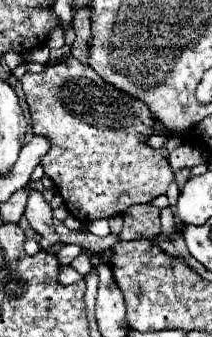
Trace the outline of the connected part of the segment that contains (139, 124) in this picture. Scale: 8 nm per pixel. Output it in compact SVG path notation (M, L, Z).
M73 56L47 66L41 74L27 72L21 78L21 84L33 120L33 134L41 134L51 142L49 152L39 164L55 182L71 216L89 224L125 212L131 204L149 204L153 198L165 194L173 180L173 172L167 158L161 156L161 150L155 150L145 142L155 132L155 118L145 102L107 84L89 64L83 64Z

